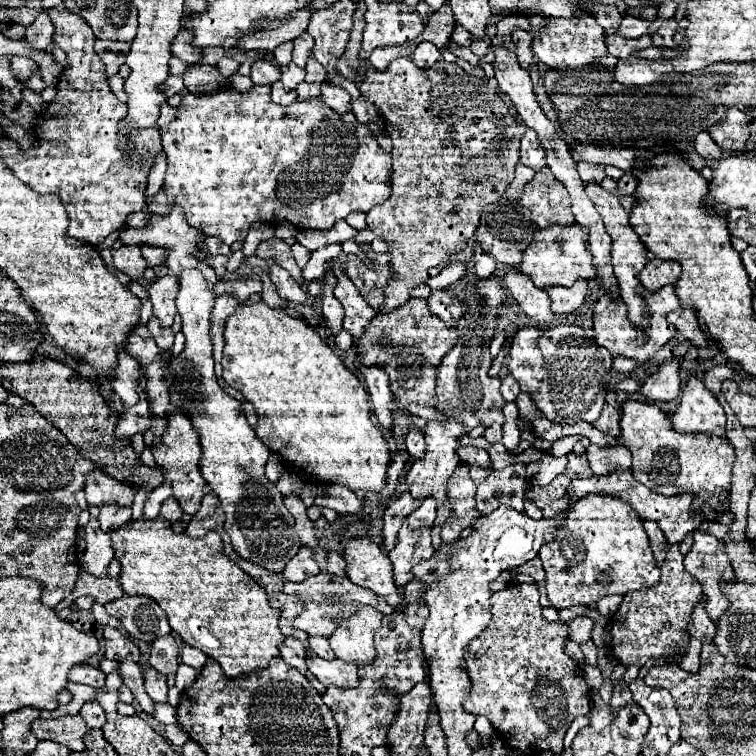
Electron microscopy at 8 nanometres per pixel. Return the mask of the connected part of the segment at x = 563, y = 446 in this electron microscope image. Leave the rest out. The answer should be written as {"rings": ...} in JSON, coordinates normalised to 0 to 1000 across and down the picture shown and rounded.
{"rings":[[[769,575],[747,577],[737,583],[733,583],[724,598],[734,604],[743,604],[757,597],[758,590],[762,585],[770,586],[776,593],[780,589],[778,579]]]}

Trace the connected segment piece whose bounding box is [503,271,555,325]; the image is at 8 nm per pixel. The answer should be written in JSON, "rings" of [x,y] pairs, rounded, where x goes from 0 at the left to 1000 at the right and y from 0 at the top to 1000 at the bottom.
{"rings":[[[673,358],[665,372],[676,393],[702,422],[708,422],[713,430],[724,430],[731,425],[734,414],[729,411],[729,396],[721,382],[710,382],[705,372],[694,369],[694,364],[689,364],[687,358]]]}

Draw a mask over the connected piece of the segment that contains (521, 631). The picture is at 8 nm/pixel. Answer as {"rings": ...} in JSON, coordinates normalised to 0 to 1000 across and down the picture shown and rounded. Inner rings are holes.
{"rings":[[[681,771],[681,784],[668,776],[649,787],[649,824],[647,829],[620,851],[620,866],[615,866],[620,896],[626,898],[626,914],[615,925],[615,938],[626,946],[642,946],[657,972],[663,972],[673,988],[687,991],[694,999],[708,999],[721,991],[739,996],[745,975],[763,946],[782,943],[782,919],[771,898],[771,888],[747,864],[747,848],[753,848],[750,824],[726,824],[713,800],[713,779],[705,771]]]}

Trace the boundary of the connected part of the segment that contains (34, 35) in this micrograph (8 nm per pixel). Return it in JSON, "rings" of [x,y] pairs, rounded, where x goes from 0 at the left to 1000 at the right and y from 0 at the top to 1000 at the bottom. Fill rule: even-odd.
{"rings":[[[54,15],[54,17],[49,17],[46,28],[36,36],[33,52],[41,57],[44,65],[62,65],[62,60],[67,57],[70,41],[73,41],[73,36],[70,36],[62,15]]]}

